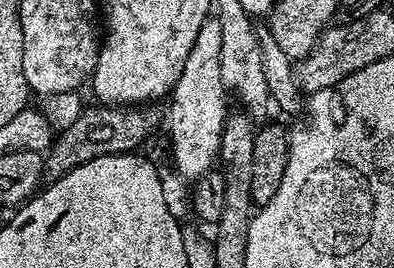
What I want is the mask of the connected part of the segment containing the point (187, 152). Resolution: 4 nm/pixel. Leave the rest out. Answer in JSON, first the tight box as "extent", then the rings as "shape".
{"extent":[170,23,228,179],"shape":[[[207,23],[200,27],[200,35],[196,35],[196,43],[192,43],[192,51],[188,55],[188,63],[184,63],[184,71],[172,90],[174,102],[170,105],[170,137],[174,140],[174,157],[178,169],[186,177],[199,179],[215,168],[222,147],[222,124],[226,122],[228,108],[226,97],[228,90],[220,75],[220,27],[217,23]]]}

